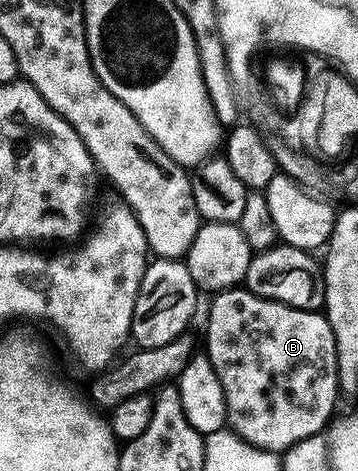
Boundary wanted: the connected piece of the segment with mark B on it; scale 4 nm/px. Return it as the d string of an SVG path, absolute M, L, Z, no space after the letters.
M230 288L212 295L205 346L222 385L227 422L234 434L260 450L284 452L311 436L322 433L339 399L335 336L324 313L291 308L282 302L260 298L244 288Z

